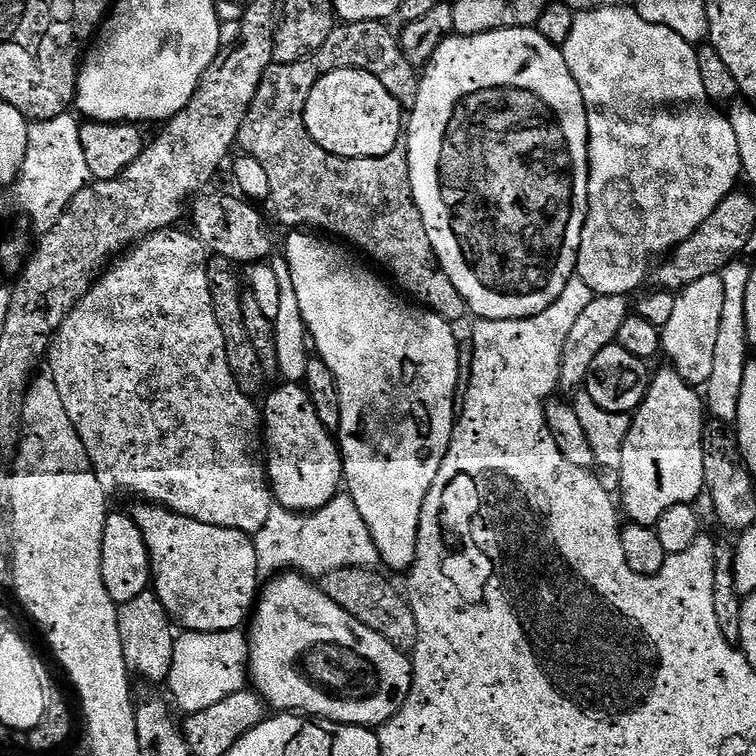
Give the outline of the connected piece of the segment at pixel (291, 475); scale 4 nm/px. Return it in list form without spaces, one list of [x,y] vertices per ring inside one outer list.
[[[284,382],[281,385],[262,404],[262,435],[266,445],[266,467],[272,498],[279,507],[289,508],[291,512],[317,512],[341,491],[344,459],[340,457],[337,437],[326,426],[322,426],[322,418],[318,418],[318,410],[314,410],[314,402],[310,402],[308,389],[296,382]]]

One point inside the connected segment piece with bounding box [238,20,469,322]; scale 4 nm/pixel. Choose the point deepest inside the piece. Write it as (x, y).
(369, 202)

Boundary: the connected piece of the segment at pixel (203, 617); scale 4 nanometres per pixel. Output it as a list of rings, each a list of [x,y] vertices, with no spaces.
[[[140,502],[130,515],[148,547],[155,594],[181,629],[234,632],[245,627],[262,584],[256,542],[249,533],[203,524],[151,502]]]

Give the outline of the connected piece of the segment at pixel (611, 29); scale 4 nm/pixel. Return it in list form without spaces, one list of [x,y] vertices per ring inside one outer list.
[[[635,7],[603,8],[602,10],[576,13],[576,17],[574,18],[574,30],[570,30],[570,38],[566,38],[566,42],[562,45],[562,51],[564,54],[564,67],[570,70],[572,82],[578,86],[578,90],[582,90],[582,102],[586,106],[586,118],[588,119],[588,217],[586,218],[584,229],[582,230],[582,246],[578,250],[576,275],[580,276],[582,282],[586,282],[586,286],[590,286],[592,293],[597,296],[628,296],[632,294],[632,291],[634,291],[643,280],[647,281],[649,279],[650,269],[654,264],[652,256],[657,255],[656,257],[659,257],[661,254],[667,254],[682,242],[686,242],[686,238],[690,238],[690,234],[694,234],[694,230],[698,230],[698,226],[702,226],[702,222],[706,222],[706,218],[710,218],[710,214],[714,214],[714,210],[718,210],[720,203],[722,203],[731,192],[737,191],[738,184],[736,184],[736,179],[739,178],[740,180],[742,176],[737,135],[734,134],[734,129],[729,117],[708,99],[706,90],[702,87],[702,73],[698,70],[696,48],[688,44],[686,38],[674,34],[674,30],[670,30],[666,26],[658,26],[657,24],[646,22],[646,18],[642,18],[636,13]]]

